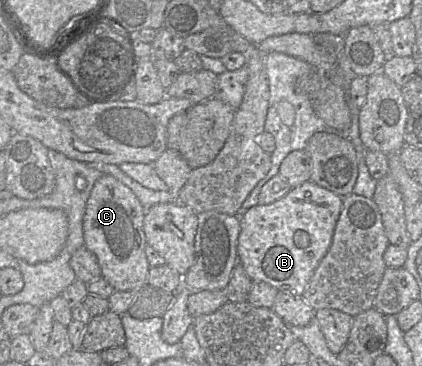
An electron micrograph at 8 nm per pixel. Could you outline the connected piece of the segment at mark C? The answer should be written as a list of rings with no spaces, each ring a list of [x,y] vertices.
[[[109,174],[94,184],[83,218],[84,246],[98,260],[102,277],[115,291],[139,290],[148,285],[150,265],[146,256],[145,207],[135,193]]]

